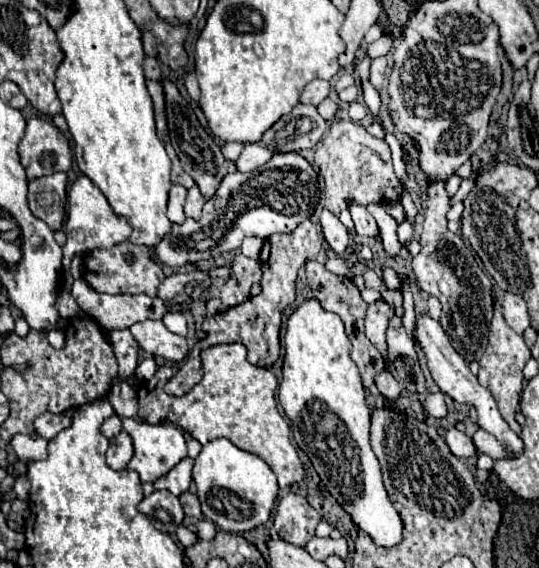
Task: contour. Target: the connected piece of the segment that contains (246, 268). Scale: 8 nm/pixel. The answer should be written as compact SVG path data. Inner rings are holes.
M237 254L231 262L231 278L221 288L221 310L237 306L249 298L251 284L261 280L261 264L243 254Z

